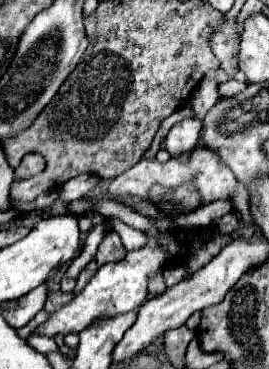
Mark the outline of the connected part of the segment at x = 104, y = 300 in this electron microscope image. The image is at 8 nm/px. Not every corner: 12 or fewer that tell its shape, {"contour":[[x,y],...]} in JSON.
{"contour":[[156,239],[102,265],[90,283],[34,329],[80,333],[146,301],[168,263]]}

